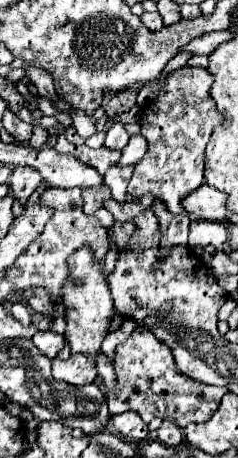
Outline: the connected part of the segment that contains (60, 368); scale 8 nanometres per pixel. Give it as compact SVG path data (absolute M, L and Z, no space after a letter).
M72 355L68 361L56 357L52 359L52 375L70 385L88 385L96 379L96 365L92 359L86 359L86 355Z

